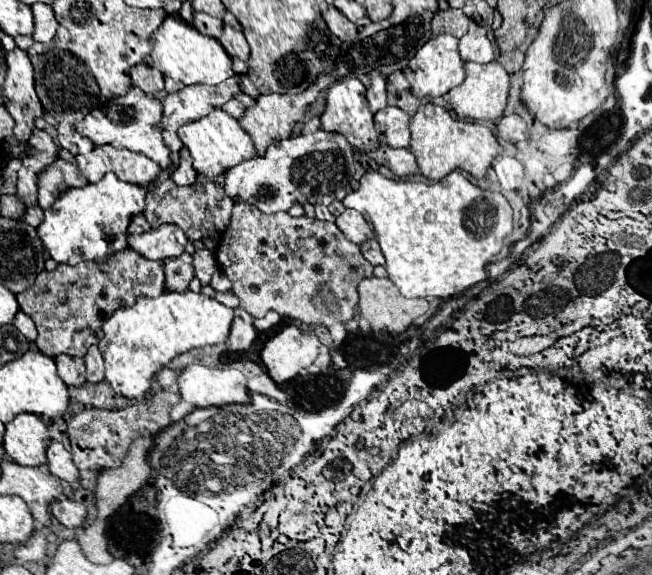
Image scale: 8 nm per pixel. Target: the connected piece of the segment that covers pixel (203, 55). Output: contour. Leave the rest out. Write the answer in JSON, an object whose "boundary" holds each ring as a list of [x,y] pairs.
{"boundary":[[[177,15],[165,17],[165,21],[151,35],[151,41],[153,41],[153,51],[151,51],[153,65],[165,77],[177,79],[183,85],[195,85],[195,83],[219,85],[225,79],[235,75],[235,71],[231,69],[231,57],[221,47],[221,43],[217,39],[213,39],[213,37],[201,35],[193,25],[187,25]]]}

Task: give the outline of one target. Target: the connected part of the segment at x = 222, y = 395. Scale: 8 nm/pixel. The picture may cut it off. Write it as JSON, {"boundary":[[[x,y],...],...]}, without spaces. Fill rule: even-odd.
{"boundary":[[[189,365],[179,373],[181,399],[193,407],[223,407],[231,403],[249,403],[247,377],[237,369],[211,369],[205,365]]]}

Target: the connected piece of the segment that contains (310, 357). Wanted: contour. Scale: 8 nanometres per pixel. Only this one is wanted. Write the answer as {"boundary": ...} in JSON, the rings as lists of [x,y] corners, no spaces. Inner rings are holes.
{"boundary":[[[291,323],[265,343],[261,361],[267,367],[267,375],[281,385],[297,377],[297,373],[309,367],[317,355],[319,339],[315,335],[303,335],[299,325]]]}

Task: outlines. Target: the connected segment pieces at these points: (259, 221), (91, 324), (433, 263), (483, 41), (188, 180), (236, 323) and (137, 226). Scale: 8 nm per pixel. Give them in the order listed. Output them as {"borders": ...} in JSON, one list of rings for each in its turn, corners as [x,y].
{"borders":[[[[235,203],[231,223],[217,243],[215,259],[219,269],[233,283],[233,293],[239,299],[239,307],[249,315],[265,317],[265,313],[271,309],[293,321],[323,325],[327,329],[355,317],[355,307],[359,301],[357,285],[361,279],[373,277],[373,265],[365,261],[359,245],[351,243],[335,223],[319,221],[315,217],[291,217],[283,211],[265,215],[247,203]]],[[[123,249],[123,251],[113,253],[107,261],[101,261],[101,263],[87,261],[87,263],[79,263],[75,267],[59,265],[55,271],[39,273],[35,285],[31,285],[27,291],[17,295],[21,311],[25,311],[37,325],[39,337],[35,343],[37,343],[39,351],[49,357],[57,357],[61,353],[67,353],[73,357],[83,357],[91,345],[101,341],[101,337],[103,337],[101,327],[103,327],[105,319],[109,315],[113,315],[113,311],[117,311],[119,307],[133,305],[133,301],[137,301],[137,297],[141,297],[141,295],[159,297],[165,291],[163,265],[165,263],[161,259],[149,261],[149,259],[141,257],[139,253],[135,253],[133,249]]],[[[377,171],[361,177],[359,189],[343,199],[345,207],[359,211],[365,221],[373,225],[375,239],[381,245],[385,257],[385,269],[389,279],[395,283],[403,297],[425,297],[425,299],[447,299],[463,293],[471,285],[487,279],[487,265],[499,255],[503,239],[513,231],[513,213],[507,199],[501,193],[483,191],[469,179],[453,171],[437,183],[419,181],[393,181]]],[[[475,21],[469,23],[469,31],[459,39],[459,53],[461,53],[461,61],[475,61],[475,63],[495,61],[493,45],[487,37],[487,31]]],[[[183,147],[181,153],[179,153],[179,165],[177,169],[171,173],[171,179],[175,181],[175,185],[193,185],[197,173],[195,169],[191,167],[191,157],[189,157],[189,151]]],[[[241,317],[233,319],[228,337],[229,349],[231,351],[247,351],[257,338],[257,330],[253,325],[245,323]]],[[[135,215],[129,223],[129,233],[145,233],[149,229],[151,229],[151,225],[147,223],[147,219],[143,215]]]]}

